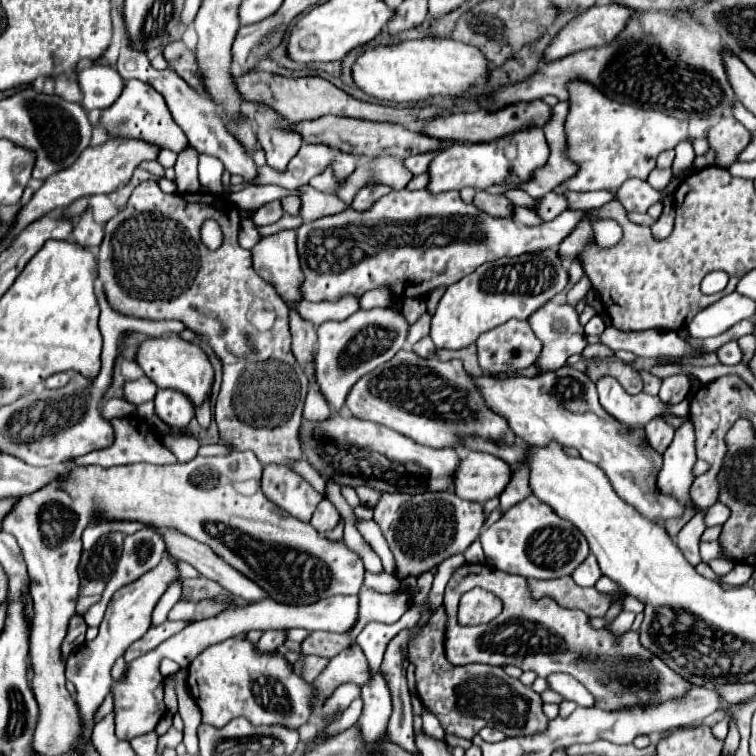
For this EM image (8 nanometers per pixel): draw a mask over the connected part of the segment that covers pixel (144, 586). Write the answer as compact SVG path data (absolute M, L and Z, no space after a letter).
M166 554L156 568L152 568L150 572L140 576L136 582L120 588L112 596L108 610L106 610L106 616L100 624L100 634L92 642L86 642L78 652L70 654L70 658L66 662L66 678L76 686L76 702L78 702L82 720L84 720L84 736L92 734L92 728L94 728L92 716L94 716L96 708L102 704L102 700L108 696L108 692L114 684L114 680L110 676L114 662L120 656L124 656L126 648L134 640L142 638L148 632L154 606L158 604L162 594L168 590L168 586L176 580L180 580L178 560L174 560L174 556L170 556L170 554Z

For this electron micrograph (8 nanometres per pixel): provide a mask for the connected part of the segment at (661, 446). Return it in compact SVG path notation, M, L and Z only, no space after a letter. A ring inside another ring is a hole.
M654 416L654 420L646 424L646 440L650 442L652 448L658 448L658 452L664 452L672 438L674 438L674 428L662 416Z

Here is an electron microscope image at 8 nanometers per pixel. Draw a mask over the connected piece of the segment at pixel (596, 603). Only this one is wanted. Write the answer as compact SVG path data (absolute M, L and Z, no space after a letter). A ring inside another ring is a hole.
M562 576L558 580L534 580L530 578L530 590L534 598L552 596L562 608L578 608L590 618L606 616L608 608L614 604L616 594L602 594L594 586L582 588L574 584L572 576Z

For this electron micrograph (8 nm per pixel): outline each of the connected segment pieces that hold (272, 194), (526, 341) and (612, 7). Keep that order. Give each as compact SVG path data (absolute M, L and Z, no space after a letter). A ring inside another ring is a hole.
M248 186L240 192L230 194L230 202L236 204L240 210L250 210L250 208L260 208L266 202L280 200L282 196L288 196L288 194L298 194L298 192L296 190L290 192L278 186Z
M508 320L478 336L478 364L484 372L508 372L528 368L542 350L542 342L526 320Z
M610 2L610 4L600 4L600 6L592 6L588 12L576 16L554 40L552 44L546 48L546 60L558 60L564 56L570 56L582 48L600 48L610 44L610 40L616 40L616 36L622 32L622 28L626 28L626 24L630 22L630 16L634 14L634 8L626 8L622 4Z

